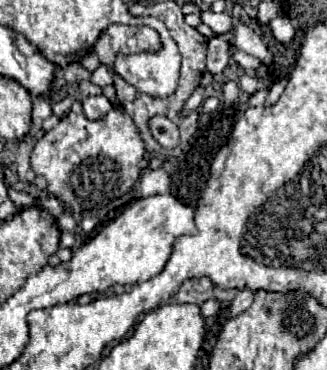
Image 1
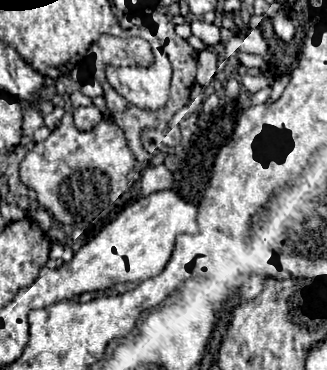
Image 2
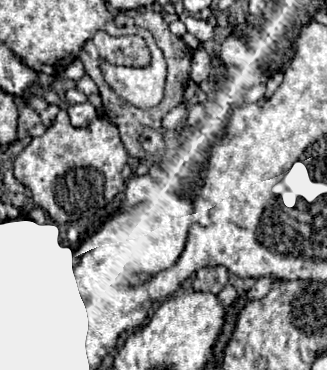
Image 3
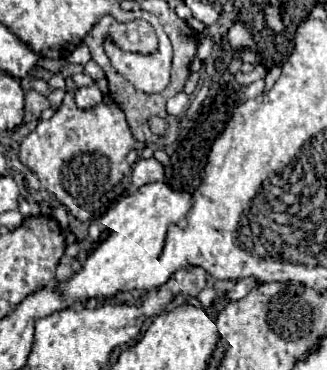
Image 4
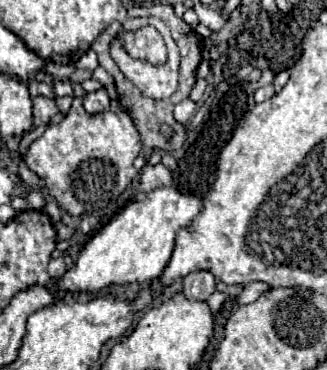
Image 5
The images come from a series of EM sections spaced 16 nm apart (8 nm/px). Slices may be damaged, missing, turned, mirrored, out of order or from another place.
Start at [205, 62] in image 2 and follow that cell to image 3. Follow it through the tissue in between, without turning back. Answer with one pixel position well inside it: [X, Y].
[201, 69]

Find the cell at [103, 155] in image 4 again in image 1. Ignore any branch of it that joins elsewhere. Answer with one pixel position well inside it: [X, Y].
[90, 165]

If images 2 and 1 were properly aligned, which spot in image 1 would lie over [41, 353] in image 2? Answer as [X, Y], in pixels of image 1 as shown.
[40, 354]

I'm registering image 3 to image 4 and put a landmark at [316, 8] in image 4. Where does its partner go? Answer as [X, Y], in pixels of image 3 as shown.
[318, 12]

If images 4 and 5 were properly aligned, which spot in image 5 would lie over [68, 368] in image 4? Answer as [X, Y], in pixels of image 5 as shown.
[60, 362]

